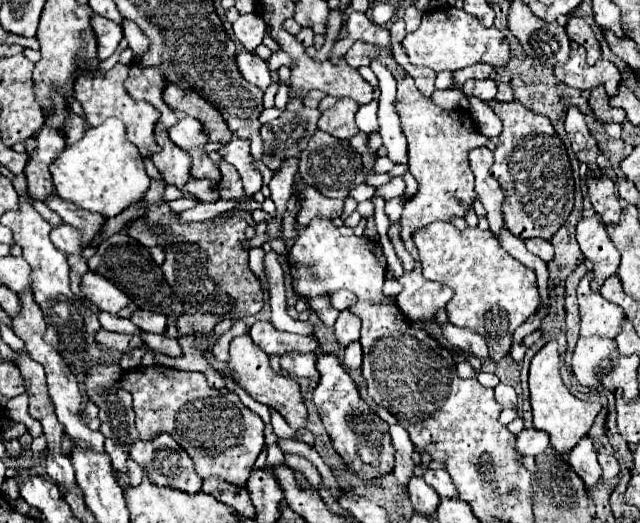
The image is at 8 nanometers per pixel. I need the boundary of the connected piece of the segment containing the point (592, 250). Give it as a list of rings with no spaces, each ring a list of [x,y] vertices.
[[[599,214],[581,218],[577,224],[577,242],[585,258],[593,262],[591,288],[599,290],[603,282],[619,268],[619,252],[615,250]]]

